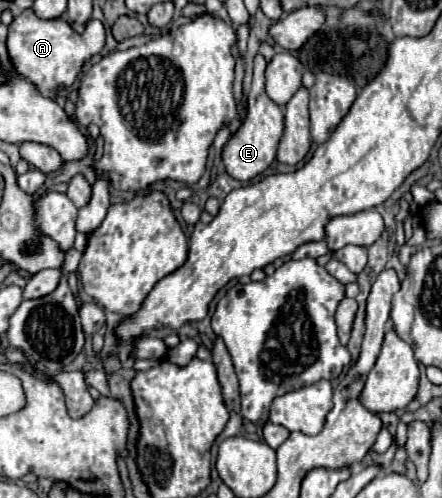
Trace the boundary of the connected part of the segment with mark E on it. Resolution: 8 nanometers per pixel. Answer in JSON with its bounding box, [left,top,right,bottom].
[223,57,283,181]

